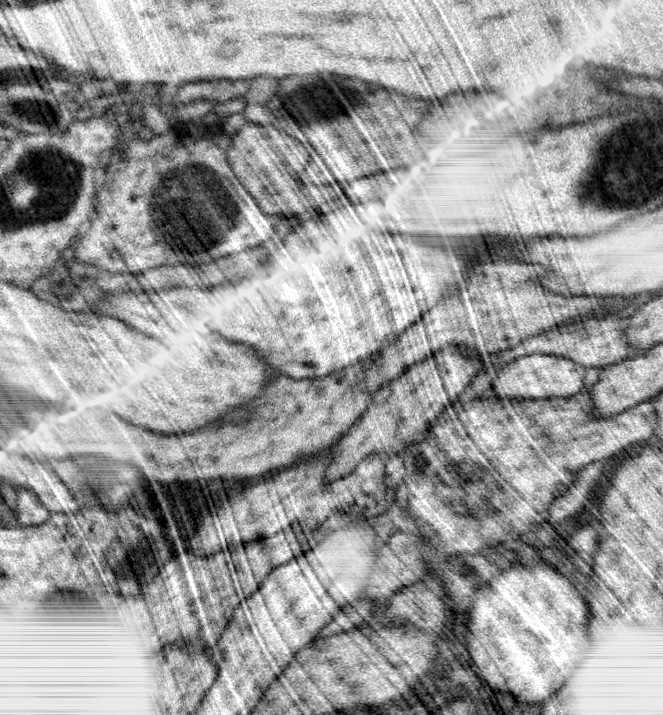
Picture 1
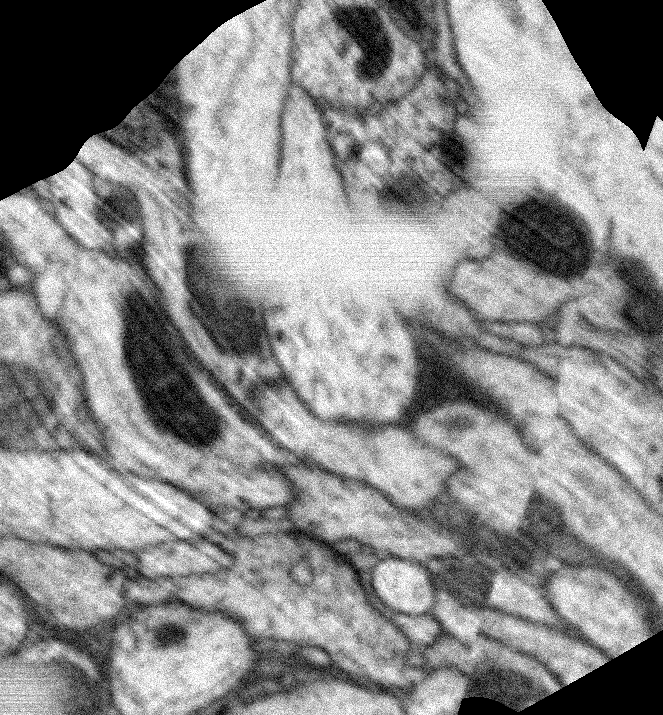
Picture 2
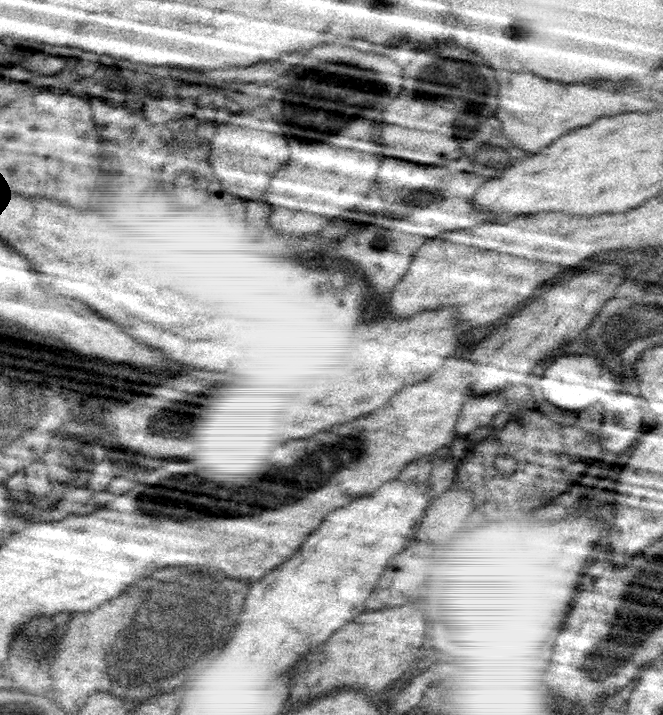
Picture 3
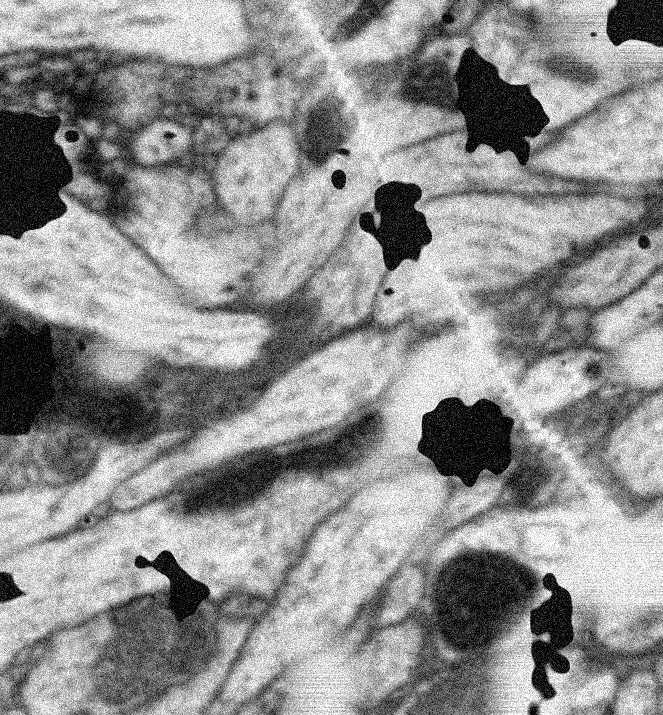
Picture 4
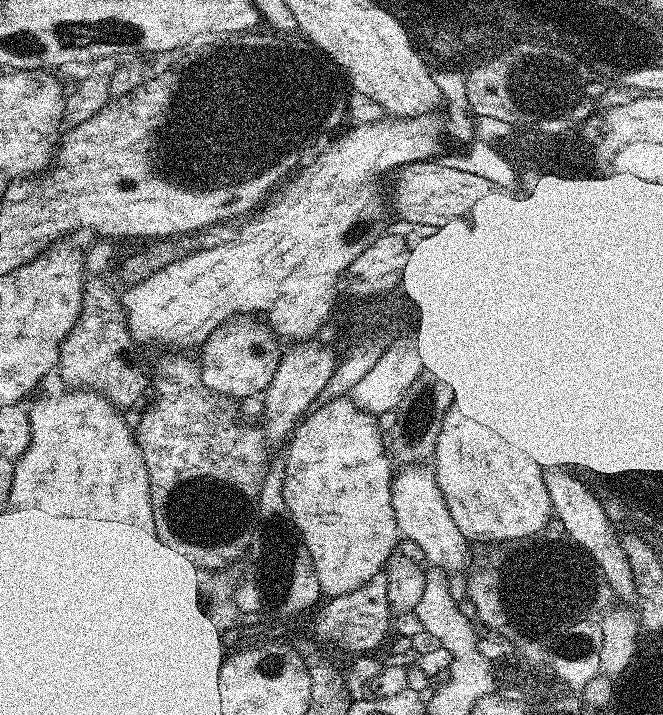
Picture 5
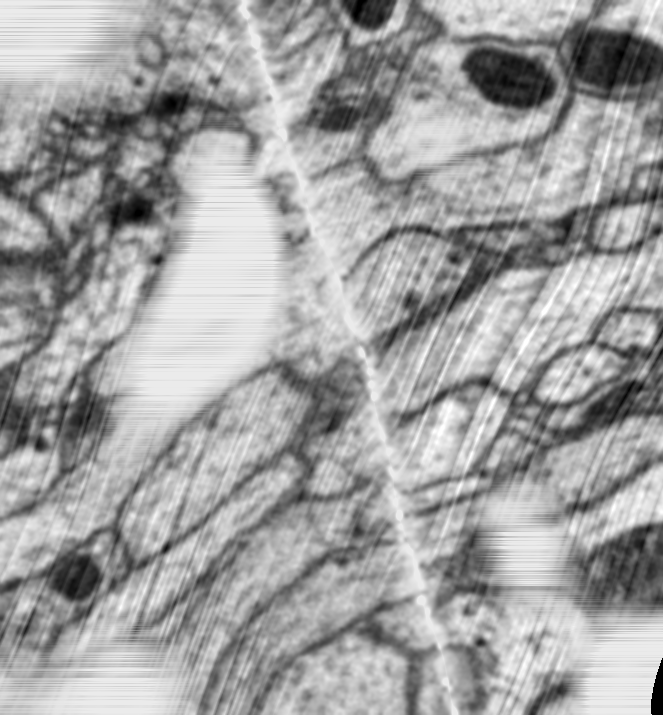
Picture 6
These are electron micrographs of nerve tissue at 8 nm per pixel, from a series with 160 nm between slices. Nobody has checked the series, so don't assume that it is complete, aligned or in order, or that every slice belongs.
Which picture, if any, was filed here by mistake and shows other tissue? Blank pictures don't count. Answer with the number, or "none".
5

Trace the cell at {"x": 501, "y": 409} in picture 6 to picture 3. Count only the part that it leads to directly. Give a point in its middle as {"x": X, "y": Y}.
{"x": 326, "y": 583}

